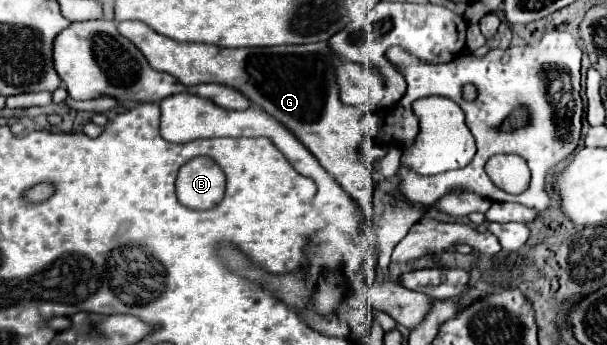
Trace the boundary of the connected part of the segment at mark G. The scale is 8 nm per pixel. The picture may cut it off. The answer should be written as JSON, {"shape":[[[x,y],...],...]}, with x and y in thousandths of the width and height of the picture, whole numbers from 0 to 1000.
{"shape":[[[201,61],[194,67],[194,90],[237,154],[257,206],[287,217],[306,252],[362,241],[395,264],[415,304],[425,304],[478,386],[484,386],[491,409],[521,449],[527,478],[550,507],[557,536],[563,536],[567,554],[573,554],[580,577],[593,588],[600,617],[606,629],[616,623],[613,496],[593,467],[590,449],[590,414],[603,403],[596,333],[586,310],[560,293],[560,252],[554,241],[554,194],[560,165],[547,148],[540,119],[435,142],[362,142],[333,125],[290,125],[227,61]]]}

